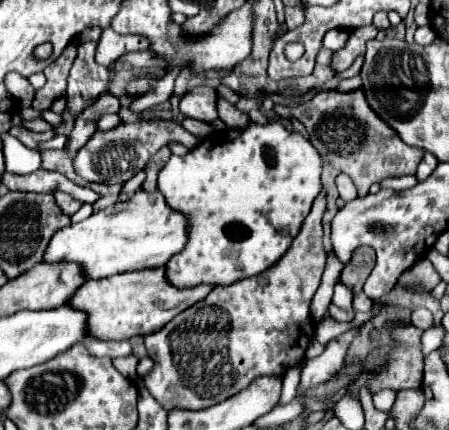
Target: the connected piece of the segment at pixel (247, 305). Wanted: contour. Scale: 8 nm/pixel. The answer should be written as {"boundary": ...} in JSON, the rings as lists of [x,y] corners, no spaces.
{"boundary":[[[322,189],[322,193],[316,197],[312,205],[312,211],[304,219],[298,237],[294,237],[290,249],[286,251],[286,257],[280,257],[270,269],[266,269],[266,273],[248,277],[246,281],[236,281],[234,285],[214,289],[206,299],[198,301],[196,305],[176,315],[166,327],[144,337],[148,357],[154,361],[154,367],[144,377],[144,383],[146,389],[152,393],[152,397],[160,405],[164,405],[166,411],[174,407],[194,411],[206,409],[246,389],[254,377],[282,375],[304,359],[306,347],[314,333],[308,309],[314,291],[320,285],[322,271],[326,265],[326,253],[322,247],[322,215],[326,211],[326,203],[328,203],[326,189]]]}

